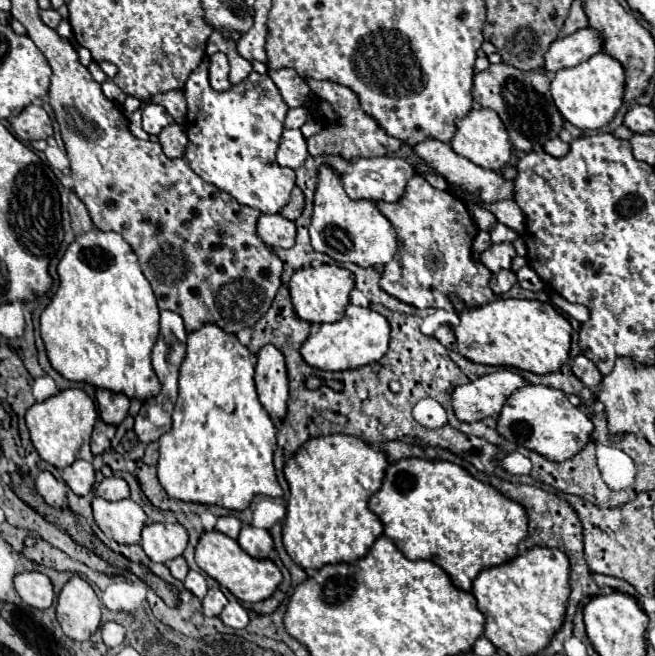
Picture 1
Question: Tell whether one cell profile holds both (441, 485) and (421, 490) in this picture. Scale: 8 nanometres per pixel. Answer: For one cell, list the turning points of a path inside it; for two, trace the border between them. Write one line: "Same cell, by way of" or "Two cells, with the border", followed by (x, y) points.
Same cell, by way of (431, 494)

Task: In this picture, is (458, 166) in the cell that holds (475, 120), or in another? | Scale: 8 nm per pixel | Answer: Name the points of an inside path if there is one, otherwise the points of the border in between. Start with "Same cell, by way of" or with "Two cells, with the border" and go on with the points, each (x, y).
Two cells, with the border (449, 143), (450, 147), (458, 155), (469, 159), (472, 163), (484, 169), (497, 170)

